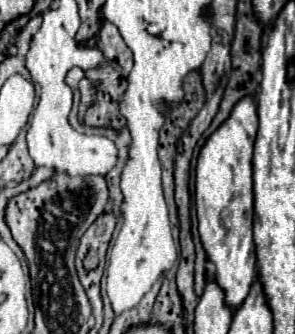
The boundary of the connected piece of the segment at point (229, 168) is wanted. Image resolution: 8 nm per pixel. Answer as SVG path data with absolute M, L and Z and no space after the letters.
M250 96L242 98L230 118L206 140L196 166L196 212L202 246L216 268L216 284L224 290L226 306L238 310L256 282L252 242L252 152L258 114Z

